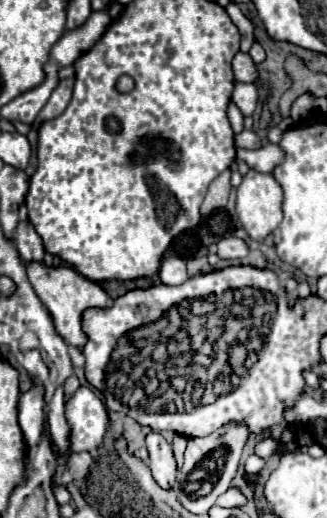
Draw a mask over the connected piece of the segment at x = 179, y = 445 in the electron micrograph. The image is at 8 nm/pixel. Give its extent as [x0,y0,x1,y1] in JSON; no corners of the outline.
[171,434,187,469]

